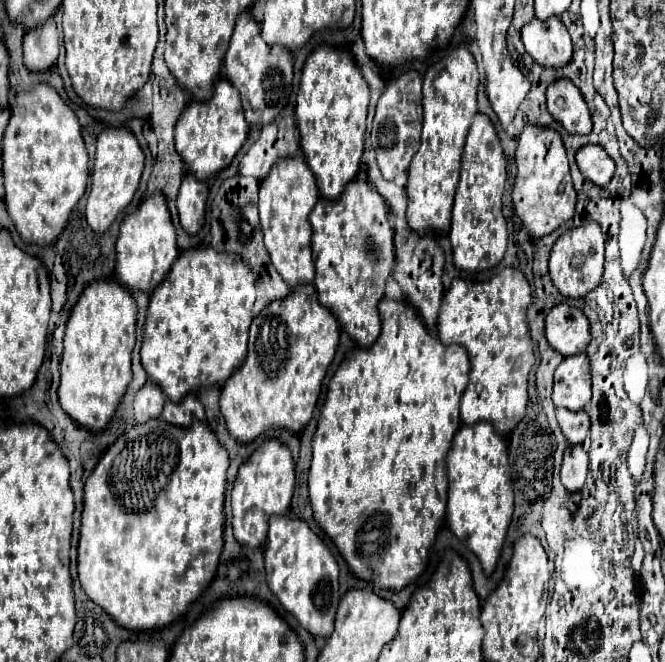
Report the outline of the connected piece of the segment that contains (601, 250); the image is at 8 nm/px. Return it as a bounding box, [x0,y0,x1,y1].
[549,222,605,298]

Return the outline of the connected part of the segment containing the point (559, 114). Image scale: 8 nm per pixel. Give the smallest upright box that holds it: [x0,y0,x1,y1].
[547,80,593,136]

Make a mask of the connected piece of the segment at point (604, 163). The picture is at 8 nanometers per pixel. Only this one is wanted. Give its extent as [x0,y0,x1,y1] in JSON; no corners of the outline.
[577,144,615,186]

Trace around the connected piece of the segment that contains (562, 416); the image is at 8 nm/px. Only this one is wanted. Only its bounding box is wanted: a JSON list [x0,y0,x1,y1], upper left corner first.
[557,408,589,446]

